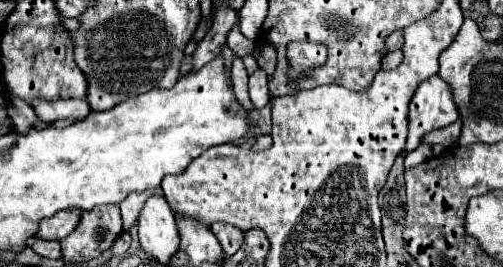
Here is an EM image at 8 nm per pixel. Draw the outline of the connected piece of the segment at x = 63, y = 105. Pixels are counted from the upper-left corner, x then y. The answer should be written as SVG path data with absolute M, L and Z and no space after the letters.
M35 98L33 100L33 110L37 114L37 118L45 124L49 122L57 122L57 120L67 120L67 118L75 118L75 120L83 120L89 114L89 104L85 100L43 100L43 98Z

